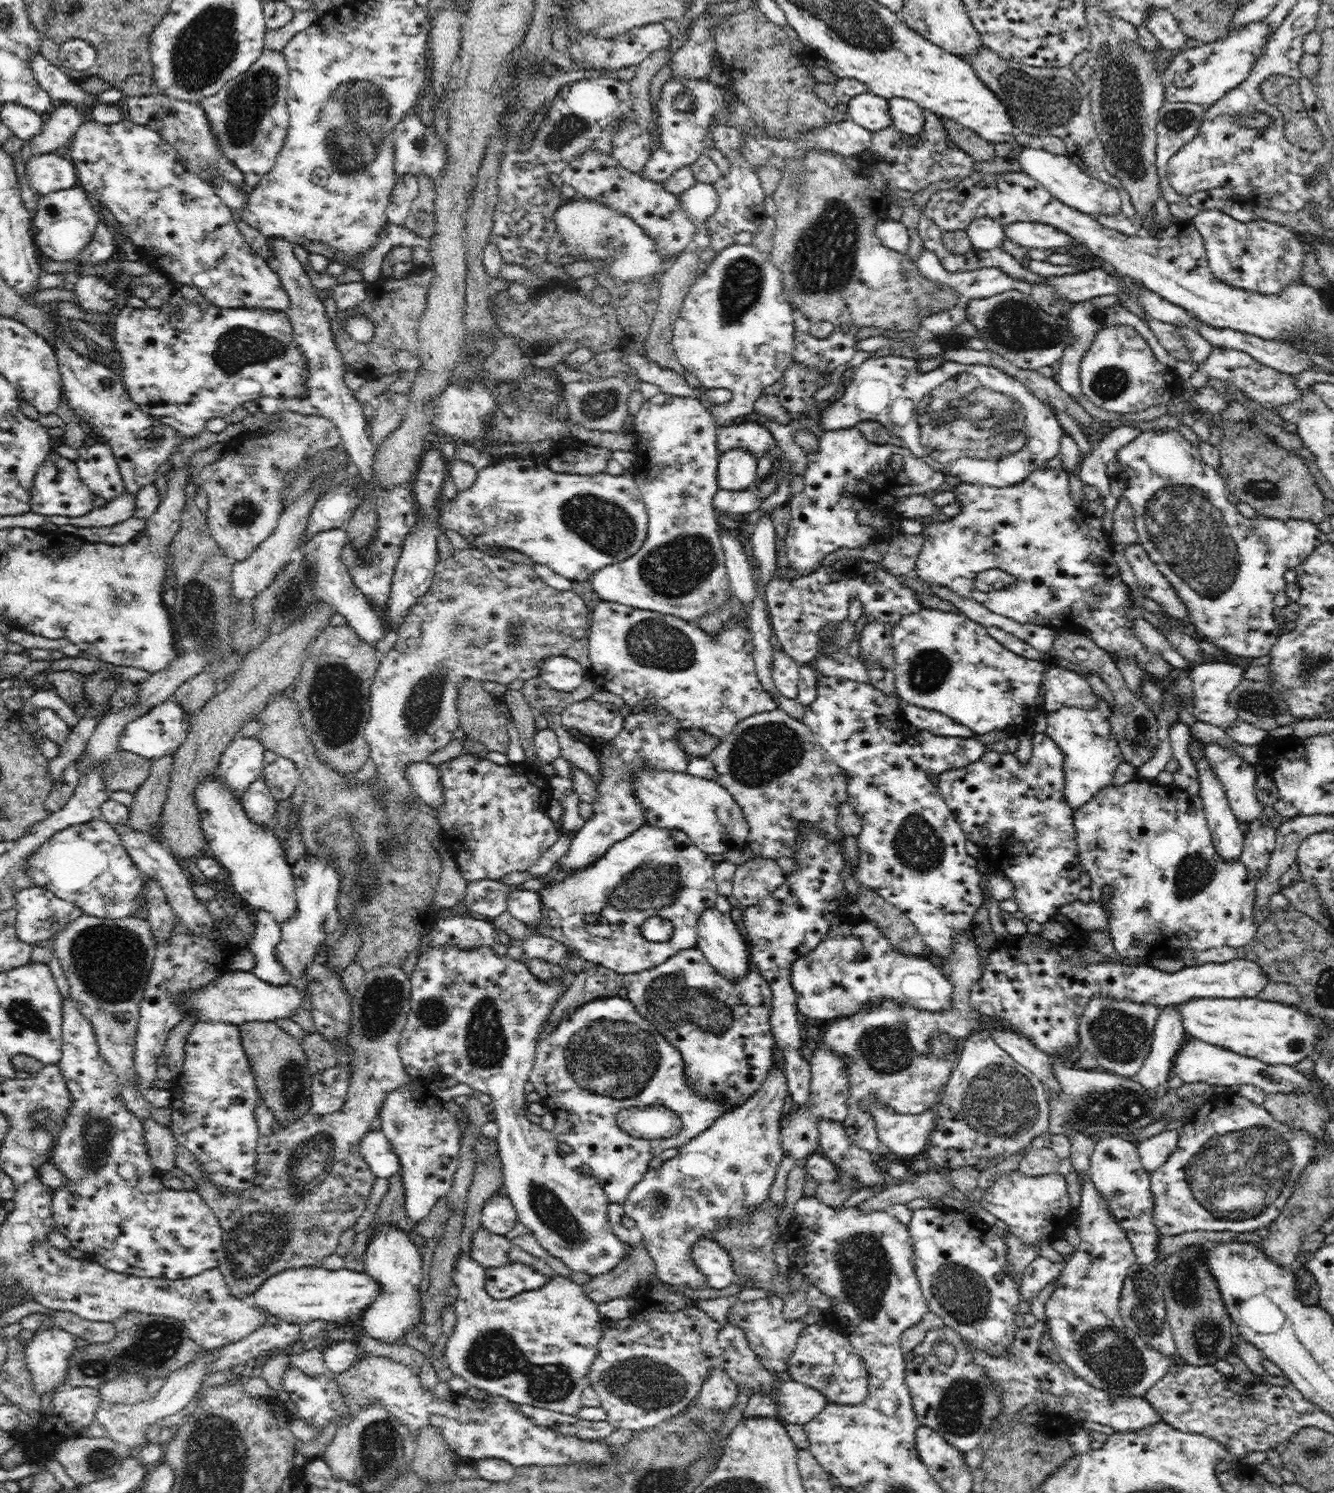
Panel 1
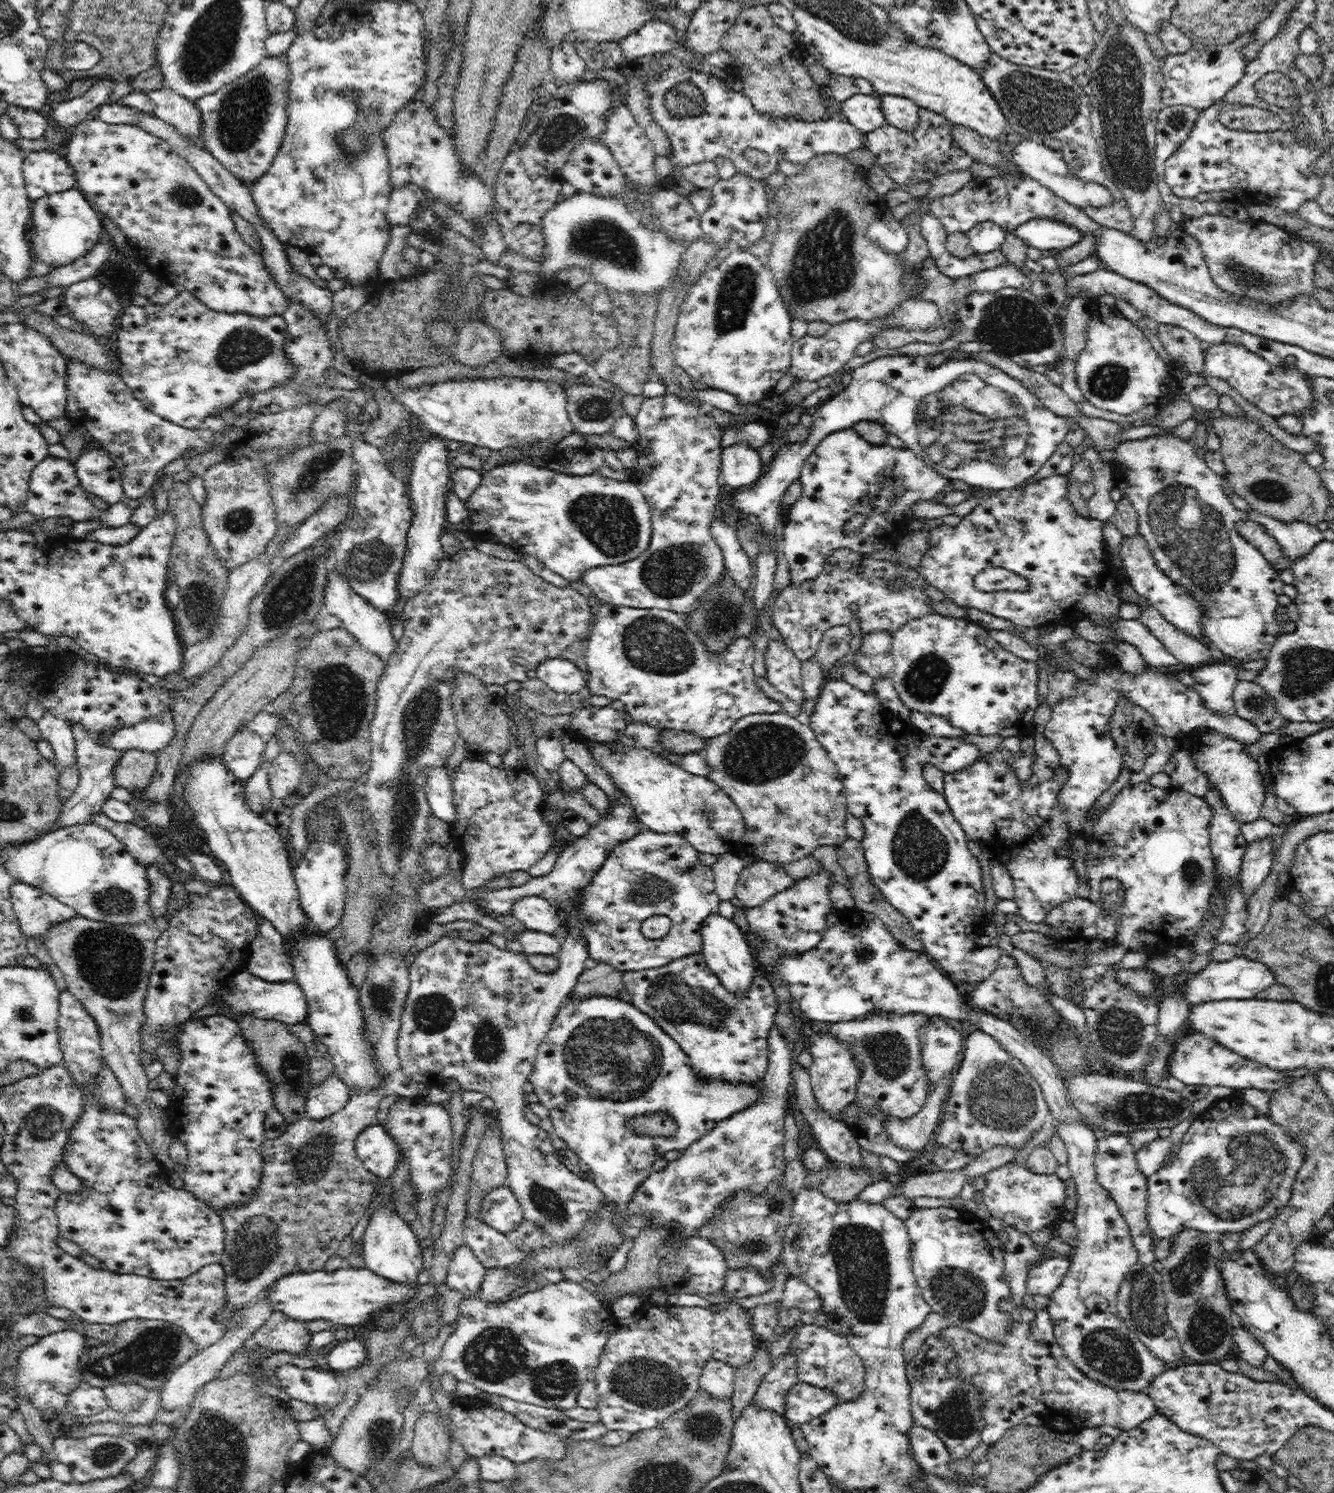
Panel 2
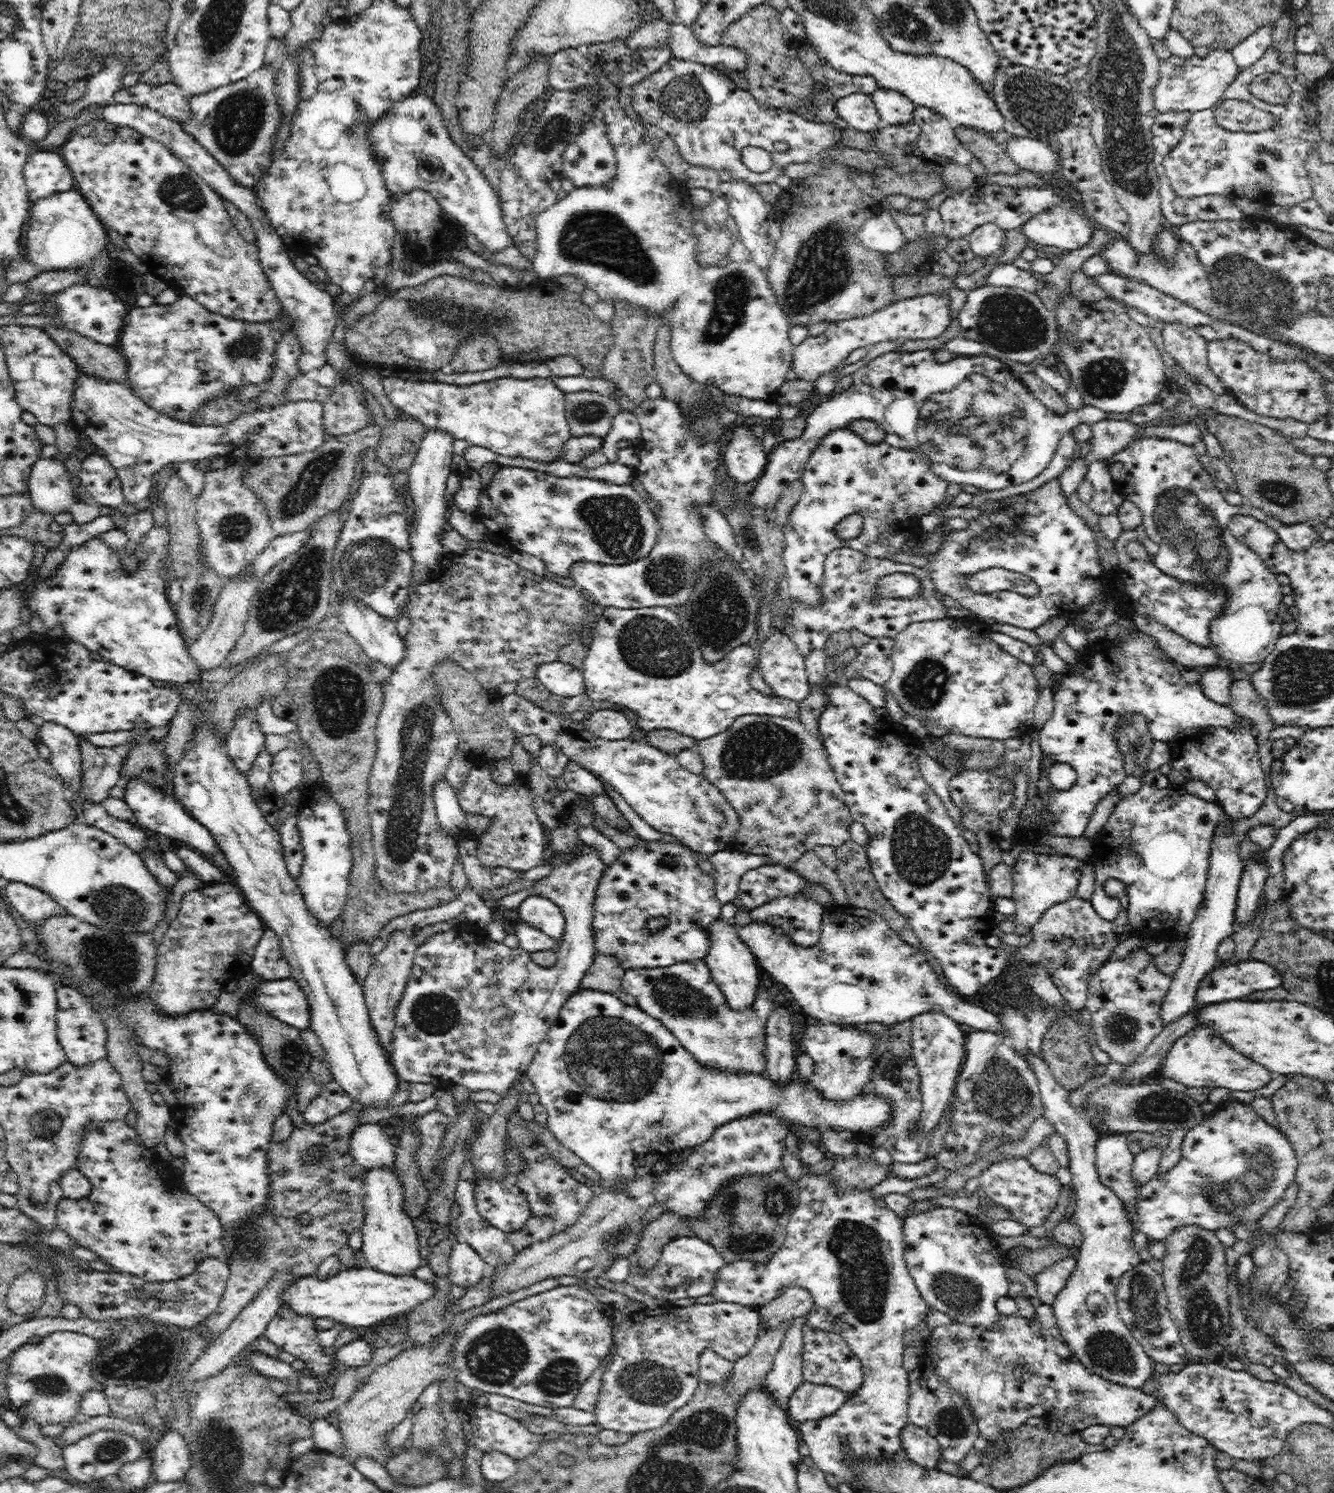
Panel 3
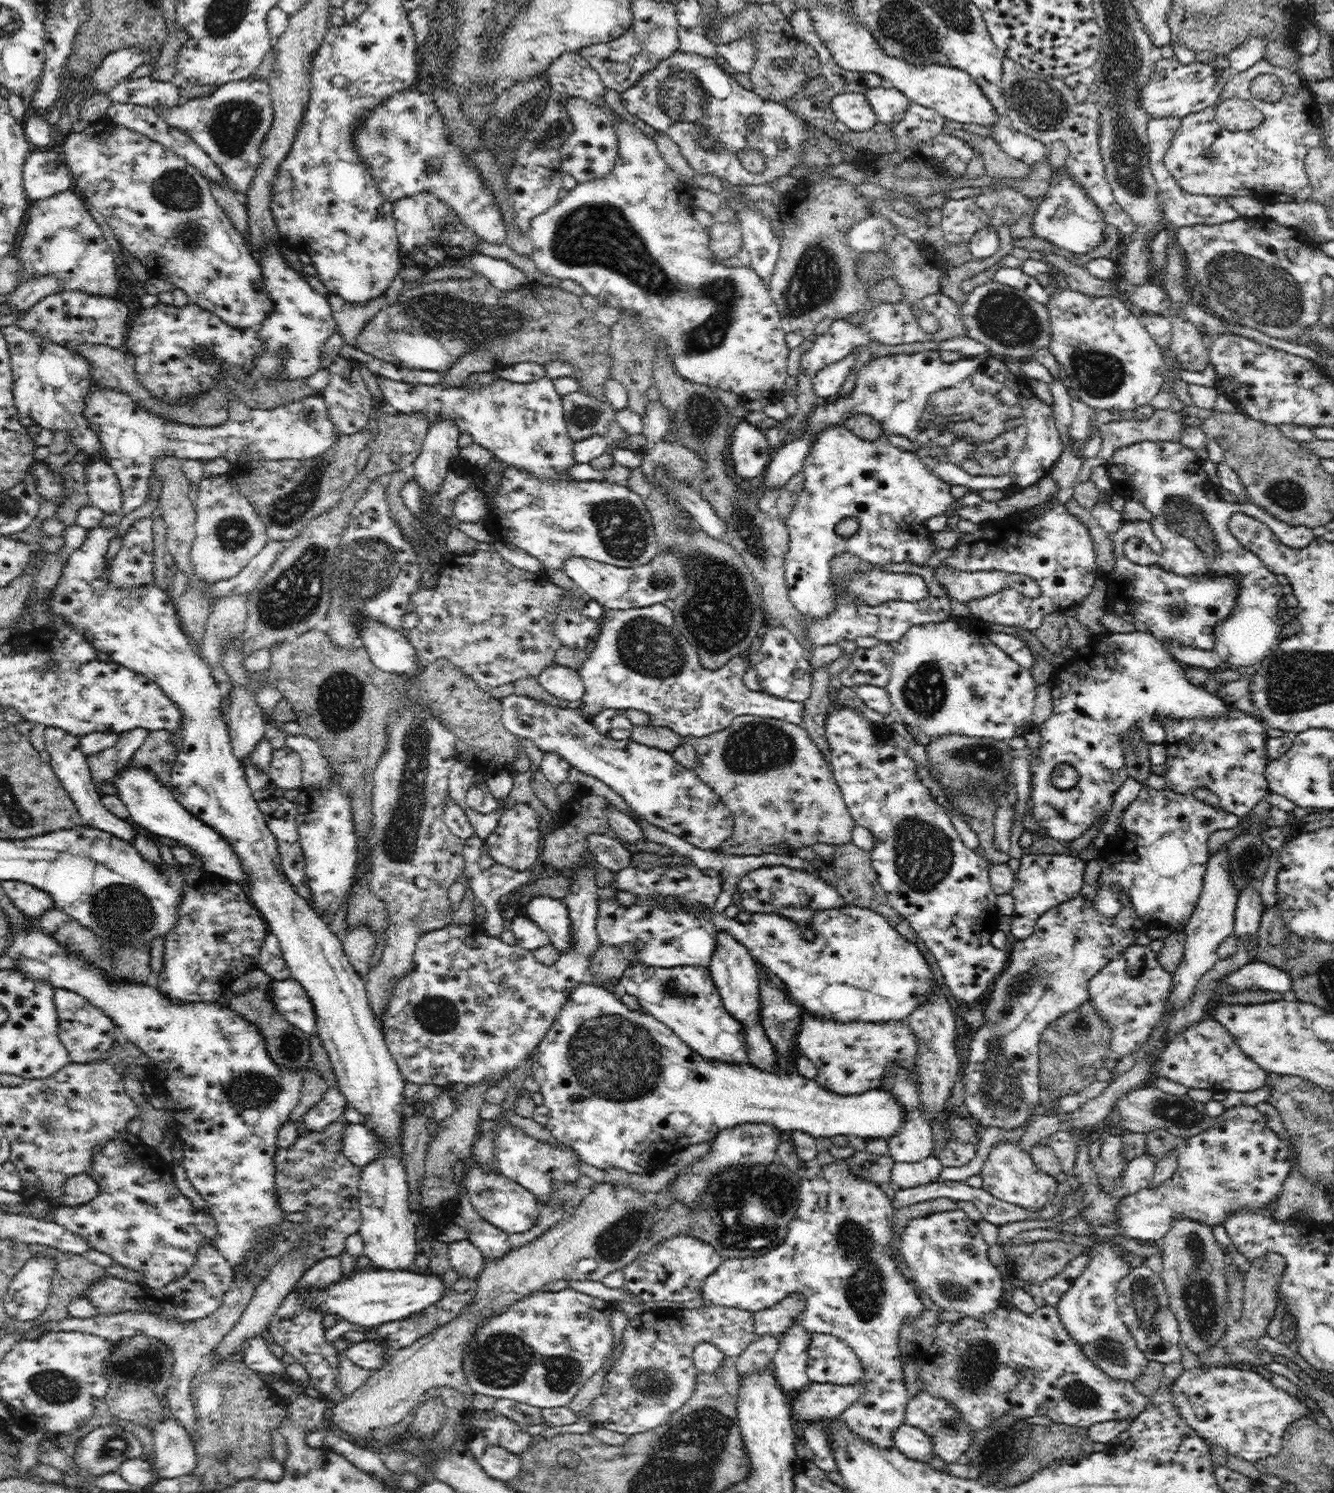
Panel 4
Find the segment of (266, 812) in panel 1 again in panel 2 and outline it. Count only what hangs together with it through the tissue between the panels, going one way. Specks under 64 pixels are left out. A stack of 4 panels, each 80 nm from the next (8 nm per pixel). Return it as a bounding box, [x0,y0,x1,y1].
[244,760,276,816]

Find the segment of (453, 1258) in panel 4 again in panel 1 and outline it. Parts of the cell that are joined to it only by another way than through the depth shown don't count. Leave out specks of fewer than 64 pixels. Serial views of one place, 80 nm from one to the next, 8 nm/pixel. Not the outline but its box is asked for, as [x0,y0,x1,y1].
[445,1254,604,1415]

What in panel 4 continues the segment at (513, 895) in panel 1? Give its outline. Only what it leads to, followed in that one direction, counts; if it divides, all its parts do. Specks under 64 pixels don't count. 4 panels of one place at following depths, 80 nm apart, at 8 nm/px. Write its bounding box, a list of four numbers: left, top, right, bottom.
[525,895,572,952]

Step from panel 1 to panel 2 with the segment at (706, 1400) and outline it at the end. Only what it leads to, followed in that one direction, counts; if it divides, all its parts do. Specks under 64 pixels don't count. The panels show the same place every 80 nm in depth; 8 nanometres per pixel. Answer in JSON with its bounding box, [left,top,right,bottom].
[699,1360,734,1399]

